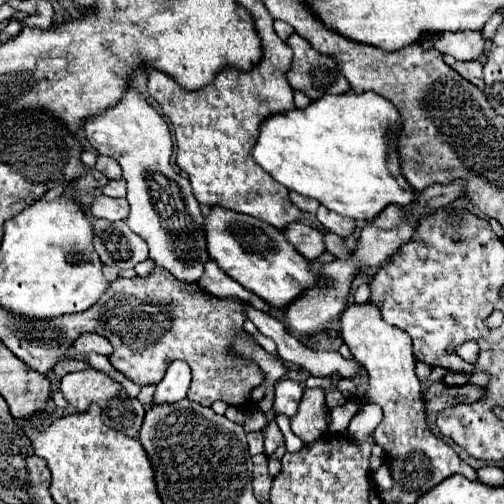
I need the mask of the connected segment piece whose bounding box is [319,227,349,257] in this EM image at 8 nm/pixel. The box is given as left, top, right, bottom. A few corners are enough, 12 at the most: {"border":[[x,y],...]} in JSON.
{"border":[[319,229],[325,237],[325,247],[335,257],[347,257],[345,241],[337,233]]}

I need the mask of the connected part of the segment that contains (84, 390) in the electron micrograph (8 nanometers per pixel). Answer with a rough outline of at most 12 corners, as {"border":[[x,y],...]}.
{"border":[[95,369],[67,373],[71,407],[101,405],[107,427],[137,437],[145,409]]}

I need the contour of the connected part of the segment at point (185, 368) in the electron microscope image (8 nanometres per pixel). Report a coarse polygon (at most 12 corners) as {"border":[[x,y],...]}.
{"border":[[173,361],[157,383],[153,403],[173,403],[187,395],[191,369]]}

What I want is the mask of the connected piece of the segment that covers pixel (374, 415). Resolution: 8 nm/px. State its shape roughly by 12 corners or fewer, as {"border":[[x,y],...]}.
{"border":[[365,403],[351,419],[349,439],[367,441],[383,419],[375,403]]}

